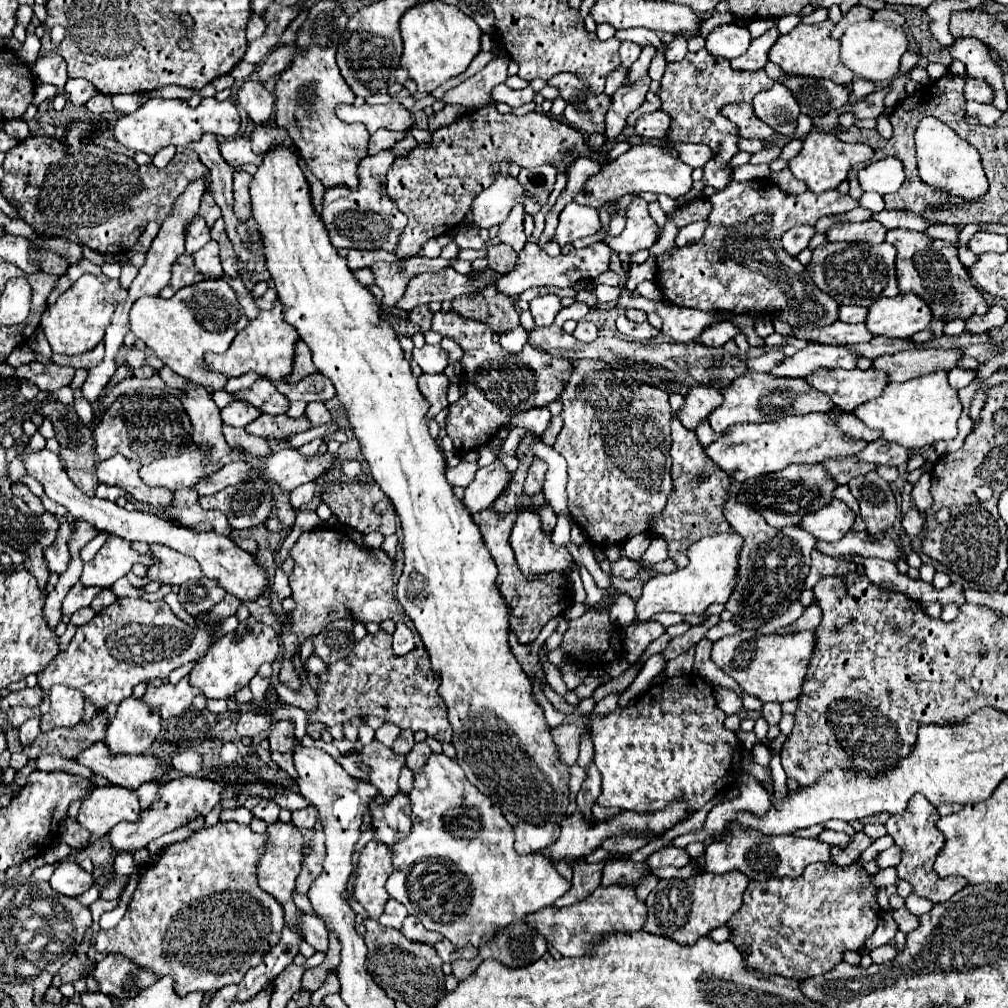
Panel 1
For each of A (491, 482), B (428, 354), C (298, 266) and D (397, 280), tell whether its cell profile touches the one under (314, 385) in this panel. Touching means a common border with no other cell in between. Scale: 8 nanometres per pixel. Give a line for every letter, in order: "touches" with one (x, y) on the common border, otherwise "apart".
A: apart
B: apart
C: touches (329, 380)
D: apart

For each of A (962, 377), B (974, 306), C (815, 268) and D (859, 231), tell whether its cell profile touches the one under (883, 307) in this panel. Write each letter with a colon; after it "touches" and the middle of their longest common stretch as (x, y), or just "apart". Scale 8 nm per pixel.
A: apart
B: touches (922, 299)
C: touches (884, 296)
D: apart

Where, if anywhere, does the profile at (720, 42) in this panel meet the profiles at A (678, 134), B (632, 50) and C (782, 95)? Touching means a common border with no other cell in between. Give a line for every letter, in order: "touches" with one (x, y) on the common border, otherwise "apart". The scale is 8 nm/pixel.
A: touches (715, 55)
B: apart
C: apart

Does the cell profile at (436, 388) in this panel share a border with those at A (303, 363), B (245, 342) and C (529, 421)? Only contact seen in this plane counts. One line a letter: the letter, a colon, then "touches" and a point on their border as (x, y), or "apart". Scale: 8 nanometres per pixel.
A: apart
B: apart
C: apart

